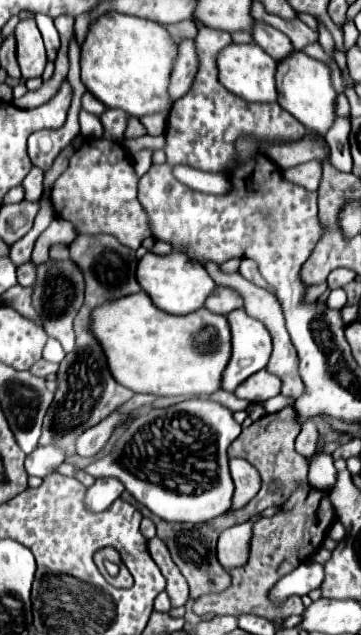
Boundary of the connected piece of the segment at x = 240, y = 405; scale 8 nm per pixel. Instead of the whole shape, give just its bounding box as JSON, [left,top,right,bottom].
[210,389,250,412]

